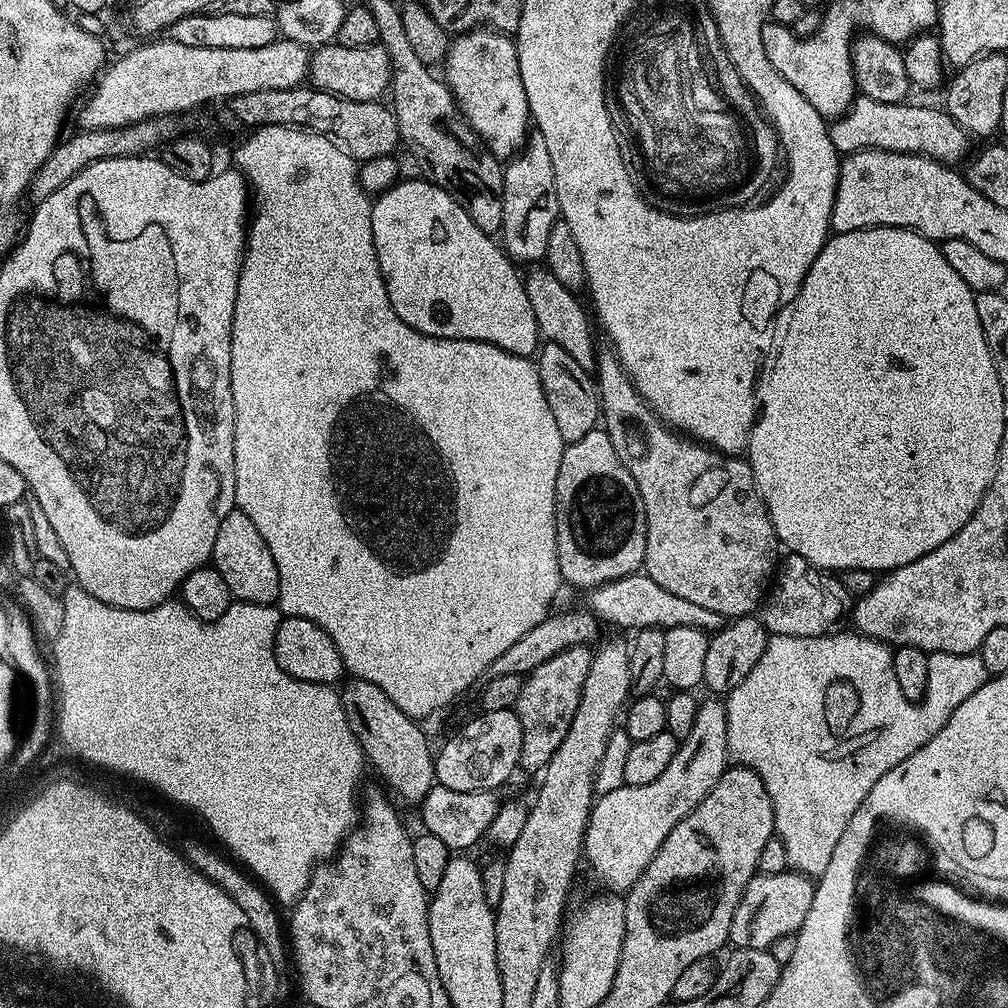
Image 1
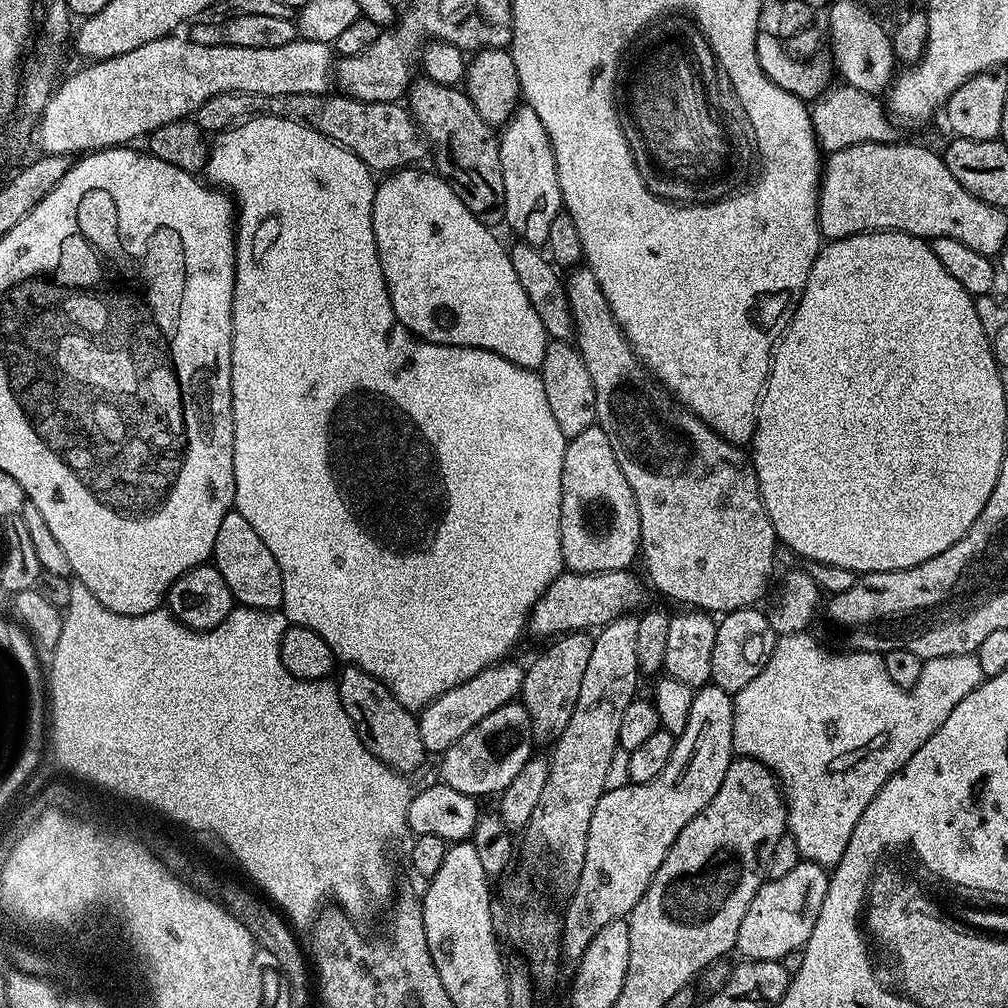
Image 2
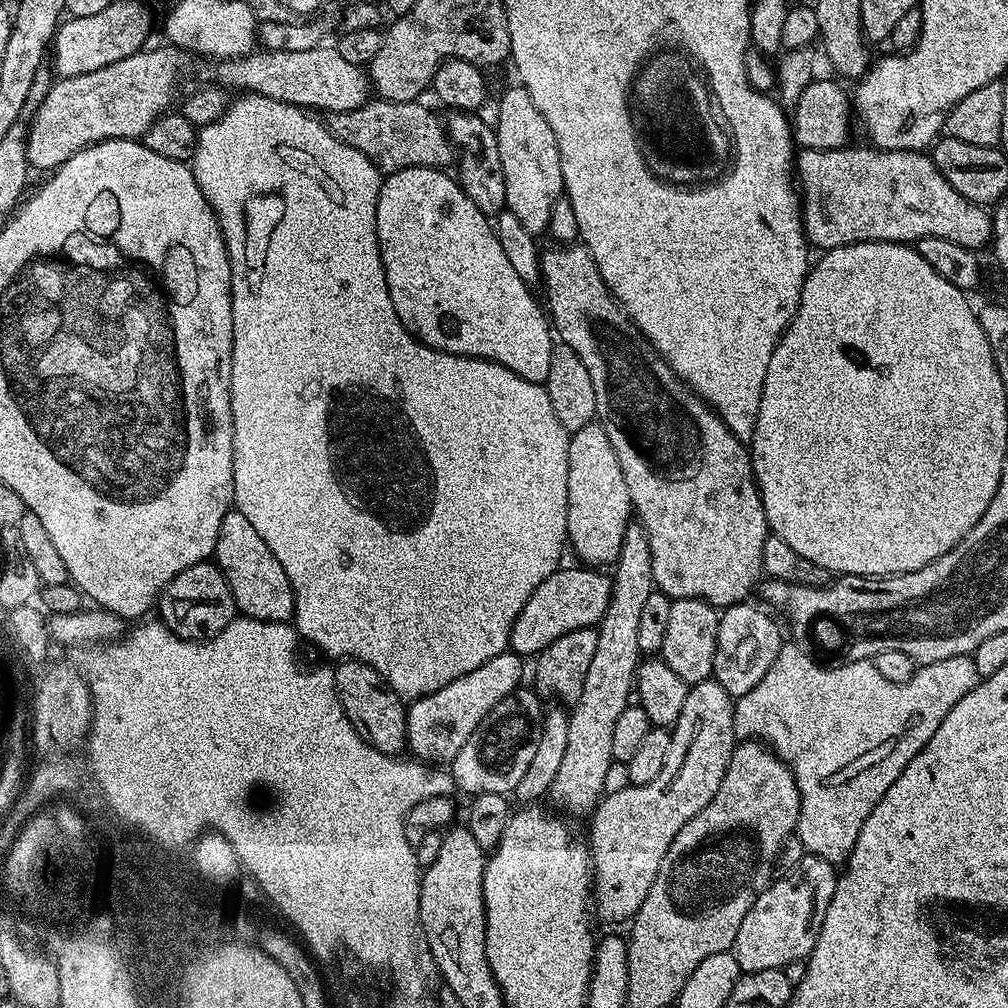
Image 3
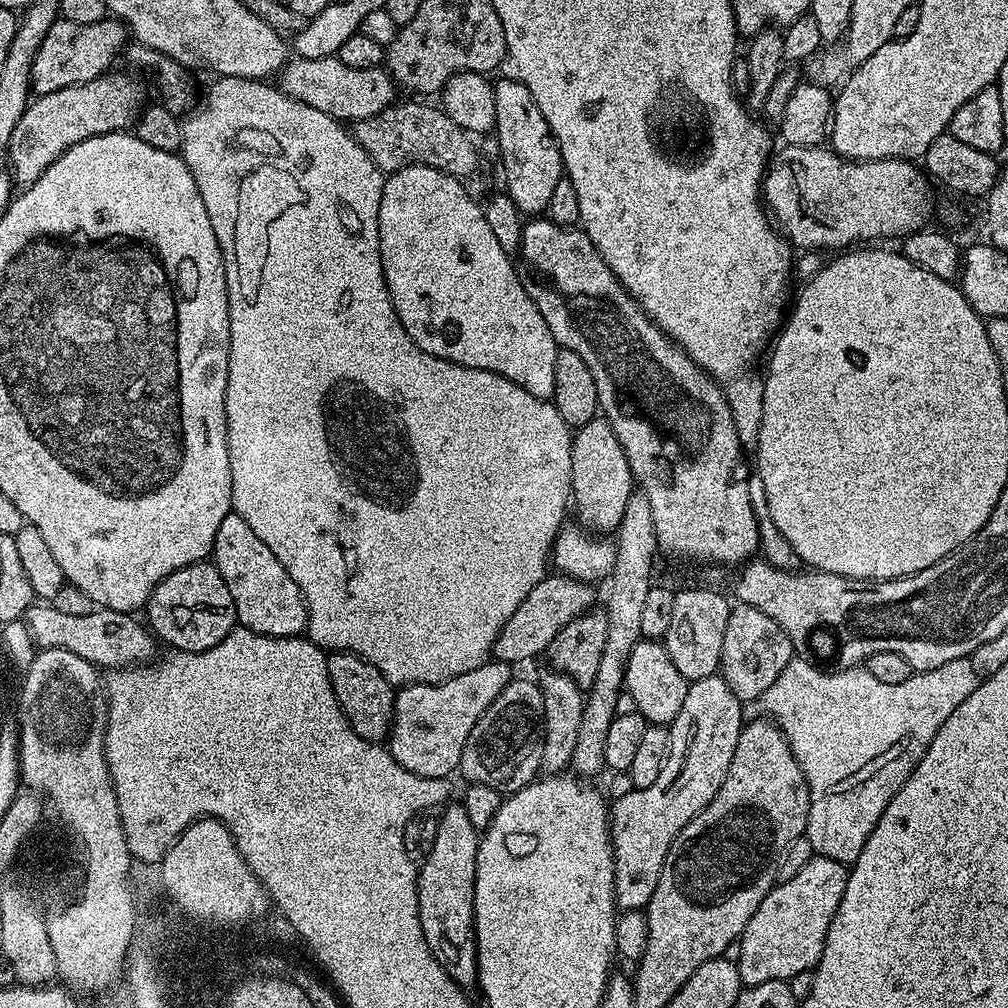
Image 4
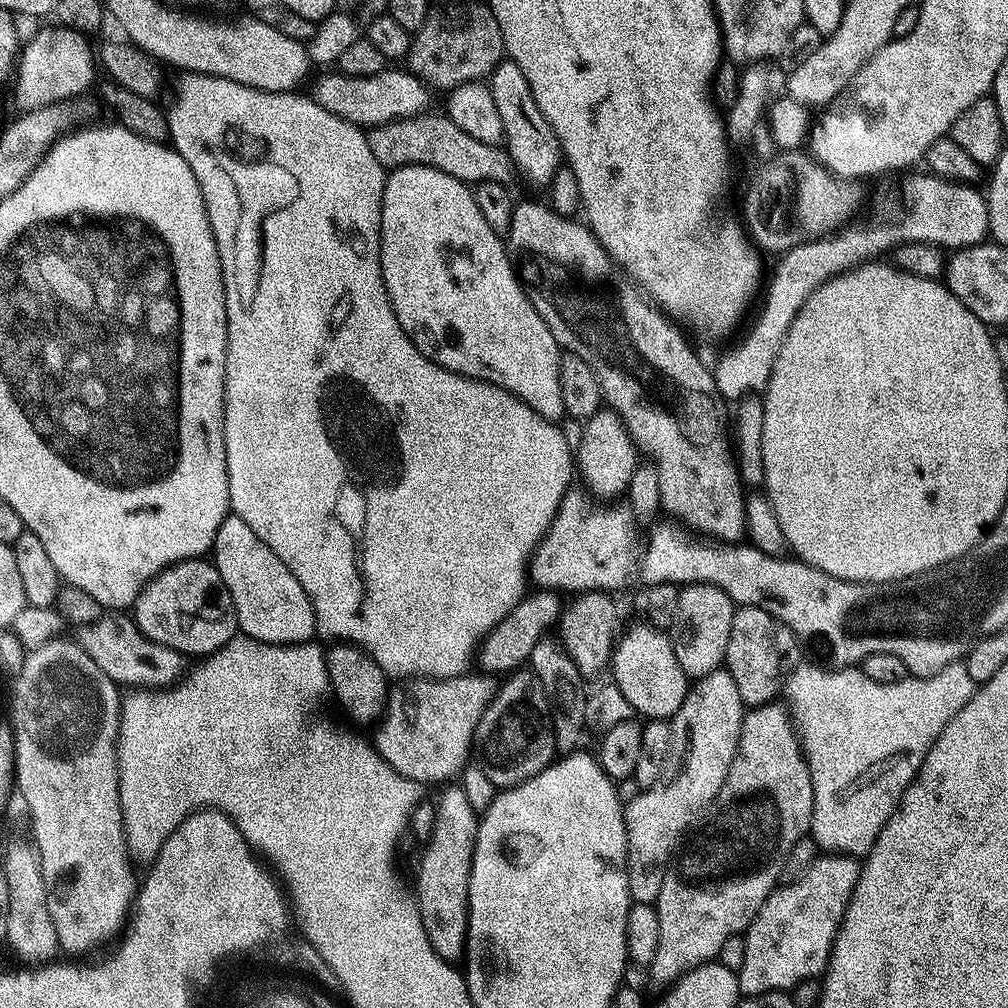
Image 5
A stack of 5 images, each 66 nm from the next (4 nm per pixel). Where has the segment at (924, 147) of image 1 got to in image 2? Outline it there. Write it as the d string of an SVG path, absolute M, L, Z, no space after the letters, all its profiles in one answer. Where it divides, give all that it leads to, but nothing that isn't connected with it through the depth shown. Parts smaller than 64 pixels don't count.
M841 83L840 88L829 87L810 108L812 128L815 130L817 143L828 154L838 150L846 150L846 146L859 144L890 144L897 139L897 125L880 104L875 95L862 90L854 90L854 86Z

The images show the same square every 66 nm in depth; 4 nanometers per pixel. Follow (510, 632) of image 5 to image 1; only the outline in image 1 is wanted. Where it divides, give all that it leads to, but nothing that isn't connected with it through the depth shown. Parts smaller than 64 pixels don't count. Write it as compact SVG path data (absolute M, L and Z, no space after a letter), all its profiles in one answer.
M643 571L606 582L602 586L591 589L587 596L587 611L591 612L598 621L606 620L610 624L617 624L620 628L667 630L674 626L694 626L696 630L715 634L721 632L726 623L726 618L718 614L718 610L706 610L706 606L697 606L696 603L682 598L679 594L670 594L670 590L658 586L658 582L654 582L654 578L650 578Z

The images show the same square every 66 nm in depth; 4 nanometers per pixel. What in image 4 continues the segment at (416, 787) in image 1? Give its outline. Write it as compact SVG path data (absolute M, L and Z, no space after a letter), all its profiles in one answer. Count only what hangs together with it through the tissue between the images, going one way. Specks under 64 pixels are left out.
M332 652L328 656L330 686L354 730L367 740L383 741L392 727L392 708L396 705L394 686L377 668L353 652Z

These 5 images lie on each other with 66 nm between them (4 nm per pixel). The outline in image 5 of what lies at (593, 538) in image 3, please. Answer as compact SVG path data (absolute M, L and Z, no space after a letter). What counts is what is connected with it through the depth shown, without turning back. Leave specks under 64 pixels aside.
M607 406L601 407L600 411L583 421L582 428L584 433L580 436L580 445L577 443L574 448L574 464L578 469L579 479L581 476L584 479L583 487L601 501L615 501L627 493L628 483L636 473L636 443L630 438L628 427L622 422L619 414Z

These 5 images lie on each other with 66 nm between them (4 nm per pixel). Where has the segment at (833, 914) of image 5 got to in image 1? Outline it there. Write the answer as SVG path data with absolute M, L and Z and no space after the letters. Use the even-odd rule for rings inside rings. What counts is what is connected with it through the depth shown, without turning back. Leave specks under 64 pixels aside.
M791 870L783 874L760 872L752 876L742 894L740 903L744 906L753 904L756 909L741 907L734 910L734 922L730 922L730 934L728 935L731 947L769 949L779 939L799 932L802 922L806 922L806 914L810 914L810 902L814 902L815 889L813 877ZM763 904L768 907L765 912L760 909Z

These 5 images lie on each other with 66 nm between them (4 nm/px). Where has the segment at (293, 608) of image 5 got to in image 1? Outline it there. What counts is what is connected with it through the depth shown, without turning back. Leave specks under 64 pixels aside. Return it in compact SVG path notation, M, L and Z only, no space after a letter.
M233 510L222 518L222 526L218 526L218 538L214 538L211 567L226 578L226 586L230 586L233 597L245 604L275 605L280 600L280 575L274 562L274 554L270 554L270 546L258 534L258 529L246 514Z

